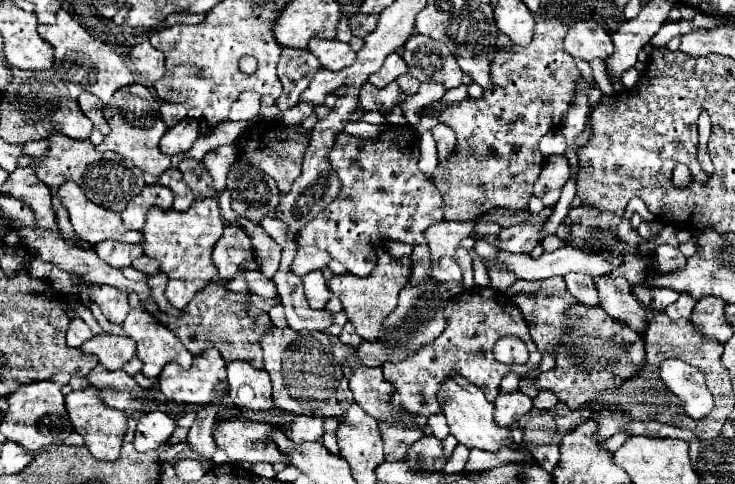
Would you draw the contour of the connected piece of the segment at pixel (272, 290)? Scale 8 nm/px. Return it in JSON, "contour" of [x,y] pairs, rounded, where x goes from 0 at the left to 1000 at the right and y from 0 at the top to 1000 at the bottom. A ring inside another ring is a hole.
{"contour":[[[346,558],[346,562],[332,562],[332,579],[337,583],[337,599],[340,607],[351,607],[356,616],[376,616],[378,603],[376,603],[376,591],[370,579],[359,574],[356,562]]]}

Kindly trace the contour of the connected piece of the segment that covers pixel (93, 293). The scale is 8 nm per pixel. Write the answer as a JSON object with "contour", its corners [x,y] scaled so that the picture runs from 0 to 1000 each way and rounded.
{"contour":[[[120,587],[120,599],[122,599],[122,620],[128,620],[136,632],[139,649],[150,665],[155,665],[155,669],[169,665],[169,657],[177,645],[171,603],[163,603],[161,595],[152,595],[152,591],[144,591],[144,587],[133,587],[133,591]]]}

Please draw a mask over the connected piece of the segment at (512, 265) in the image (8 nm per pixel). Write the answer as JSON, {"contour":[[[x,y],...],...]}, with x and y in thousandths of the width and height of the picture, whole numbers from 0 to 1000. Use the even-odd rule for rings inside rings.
{"contour":[[[765,508],[762,517],[754,517],[754,521],[740,521],[737,529],[732,533],[724,533],[718,525],[691,525],[691,521],[680,521],[675,529],[675,541],[688,558],[688,562],[697,562],[702,574],[710,574],[710,579],[746,579],[746,574],[754,574],[754,570],[770,570],[776,562],[789,562],[789,566],[800,566],[800,570],[822,570],[827,566],[830,558],[841,554],[844,550],[844,529],[830,529],[830,537],[822,537],[822,525],[816,521],[795,521],[795,517],[786,517],[786,512],[778,512],[778,508]]]}

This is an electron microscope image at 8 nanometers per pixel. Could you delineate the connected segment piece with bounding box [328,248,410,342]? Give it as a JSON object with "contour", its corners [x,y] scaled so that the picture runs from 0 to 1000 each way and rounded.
{"contour":[[[514,517],[514,545],[509,550],[509,562],[498,574],[484,574],[479,566],[468,566],[468,570],[454,570],[446,583],[446,595],[454,612],[460,612],[465,620],[468,645],[473,653],[473,661],[482,669],[484,686],[495,698],[495,702],[512,702],[514,686],[520,682],[520,665],[522,657],[539,636],[541,624],[541,603],[555,587],[555,570],[558,570],[558,533],[555,529],[544,529],[544,533],[533,533],[525,517]]]}

